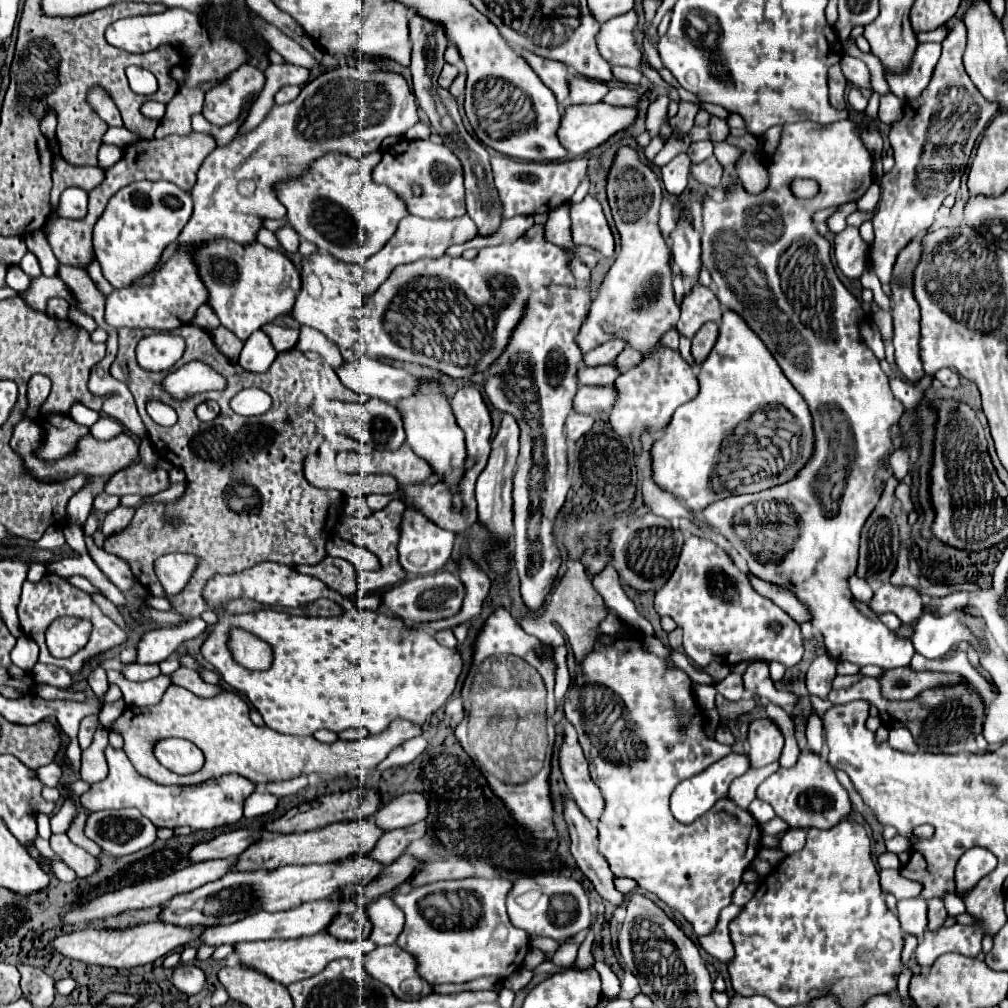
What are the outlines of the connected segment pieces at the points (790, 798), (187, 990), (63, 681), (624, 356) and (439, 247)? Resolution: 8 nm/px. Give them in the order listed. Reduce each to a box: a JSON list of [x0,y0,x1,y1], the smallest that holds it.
[[757,752,851,828],[173,964,205,996],[33,664,73,688],[615,348,645,374],[361,216,477,294]]

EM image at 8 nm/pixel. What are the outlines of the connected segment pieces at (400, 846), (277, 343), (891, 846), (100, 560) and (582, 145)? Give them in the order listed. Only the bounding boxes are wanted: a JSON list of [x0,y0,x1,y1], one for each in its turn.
[[369,820,427,864],[263,324,299,352],[885,836,911,854],[85,536,137,590],[557,102,639,158]]

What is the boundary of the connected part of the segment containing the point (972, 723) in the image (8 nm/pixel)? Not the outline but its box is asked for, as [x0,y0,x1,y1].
[829,676,985,754]

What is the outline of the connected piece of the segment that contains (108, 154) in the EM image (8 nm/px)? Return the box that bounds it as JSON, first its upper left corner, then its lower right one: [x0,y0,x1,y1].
[97,144,121,170]

